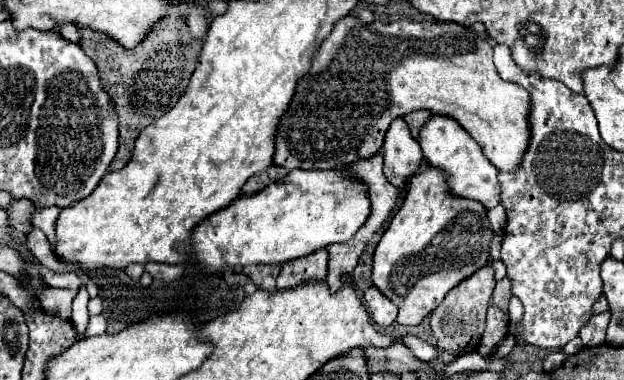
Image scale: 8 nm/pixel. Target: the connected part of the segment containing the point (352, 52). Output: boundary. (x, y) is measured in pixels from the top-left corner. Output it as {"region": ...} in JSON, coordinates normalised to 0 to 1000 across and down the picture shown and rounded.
{"region":[[[554,42],[554,47],[548,47],[548,53],[542,53],[535,63],[532,89],[519,105],[519,116],[513,121],[513,132],[503,147],[500,179],[497,179],[494,200],[478,216],[474,247],[471,247],[471,258],[465,268],[465,284],[455,300],[455,311],[452,311],[449,332],[446,332],[446,347],[442,347],[439,432],[455,437],[462,447],[471,447],[471,442],[484,442],[484,447],[529,447],[529,442],[538,442],[538,437],[564,432],[574,416],[593,416],[593,411],[599,411],[612,389],[615,353],[619,353],[625,321],[631,311],[638,311],[638,305],[651,305],[654,295],[663,295],[663,289],[673,289],[673,284],[683,284],[692,300],[715,300],[715,305],[731,311],[740,326],[740,337],[772,384],[776,411],[798,447],[824,447],[833,432],[843,389],[846,389],[846,295],[849,295],[849,258],[840,242],[840,232],[833,232],[833,226],[827,226],[821,216],[808,216],[798,200],[795,174],[788,163],[788,121],[776,100],[769,100],[756,74],[747,74],[747,68],[737,68],[737,63],[728,63],[728,58],[712,58],[712,63],[683,58],[679,63],[679,58],[657,58],[657,53],[635,53],[628,63],[612,63],[612,58],[577,63],[577,53],[571,42]]]}

